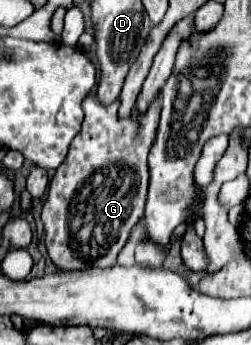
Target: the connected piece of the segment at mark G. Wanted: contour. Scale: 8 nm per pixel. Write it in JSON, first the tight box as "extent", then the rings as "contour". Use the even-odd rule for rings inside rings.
{"extent":[41,95,161,269],"contour":[[[89,95],[83,101],[83,127],[73,137],[69,145],[69,153],[65,161],[57,167],[53,181],[49,185],[47,201],[43,205],[41,219],[45,223],[45,245],[49,251],[51,261],[59,269],[85,269],[85,267],[109,267],[115,265],[117,253],[127,243],[131,227],[143,217],[147,185],[149,185],[149,169],[147,169],[147,155],[151,143],[155,139],[159,111],[161,105],[153,103],[143,119],[133,109],[129,119],[117,117],[117,101],[109,107],[103,107],[95,95]]]}

